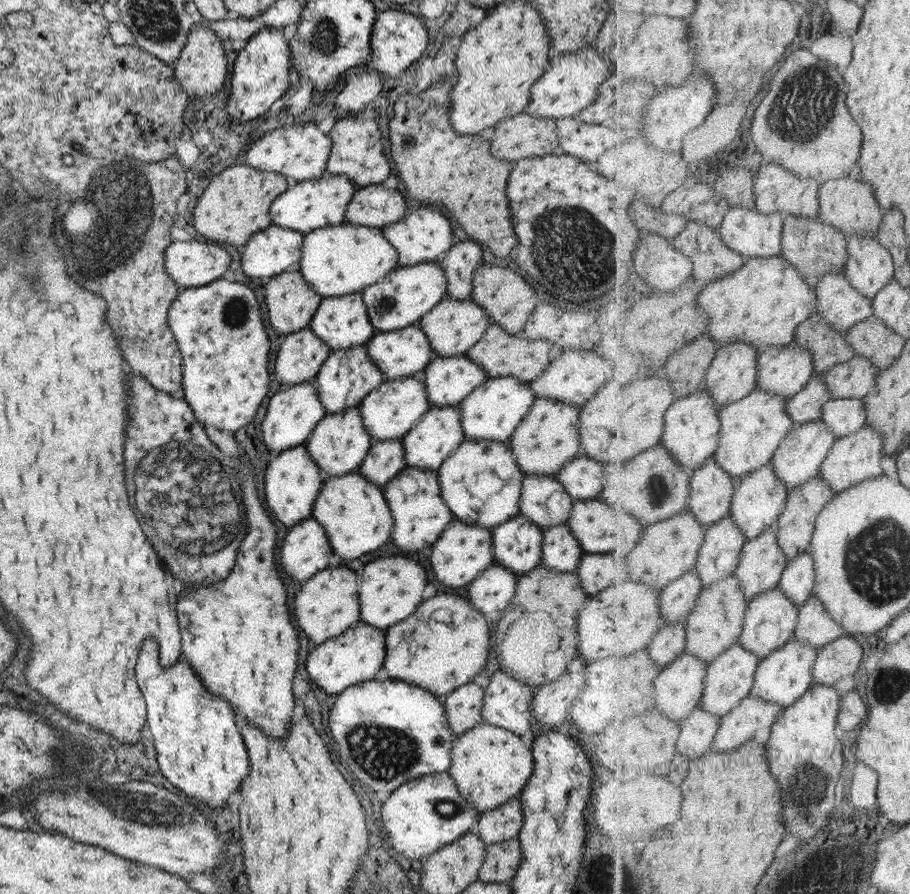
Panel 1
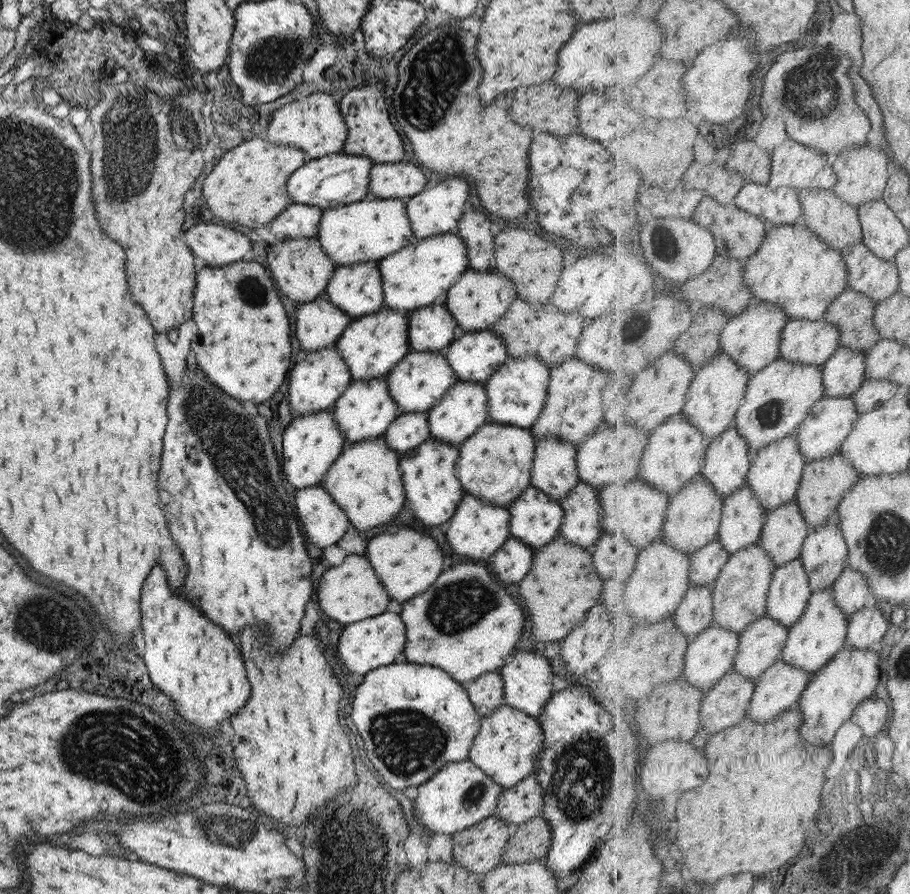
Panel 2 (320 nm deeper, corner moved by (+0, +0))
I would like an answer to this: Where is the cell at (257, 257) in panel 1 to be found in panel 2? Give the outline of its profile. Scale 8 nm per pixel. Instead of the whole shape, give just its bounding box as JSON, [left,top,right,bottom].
[269,204,322,242]

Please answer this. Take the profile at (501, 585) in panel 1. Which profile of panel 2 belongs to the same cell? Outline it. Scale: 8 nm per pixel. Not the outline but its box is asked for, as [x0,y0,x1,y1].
[490,536,533,582]

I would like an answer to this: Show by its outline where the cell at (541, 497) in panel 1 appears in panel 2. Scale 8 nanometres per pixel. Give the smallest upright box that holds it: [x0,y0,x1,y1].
[530,438,578,501]

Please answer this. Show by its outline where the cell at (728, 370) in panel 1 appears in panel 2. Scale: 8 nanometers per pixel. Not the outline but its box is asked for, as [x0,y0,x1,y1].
[721,300,790,374]

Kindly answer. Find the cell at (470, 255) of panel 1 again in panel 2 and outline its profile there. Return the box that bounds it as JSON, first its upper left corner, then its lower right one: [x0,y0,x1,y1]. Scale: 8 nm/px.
[456,208,493,272]

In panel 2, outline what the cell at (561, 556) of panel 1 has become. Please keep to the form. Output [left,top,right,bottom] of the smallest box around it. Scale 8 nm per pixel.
[557,481,603,548]

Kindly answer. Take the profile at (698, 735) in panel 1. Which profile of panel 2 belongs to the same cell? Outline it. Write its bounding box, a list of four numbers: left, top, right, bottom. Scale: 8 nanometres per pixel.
[700,669,756,736]

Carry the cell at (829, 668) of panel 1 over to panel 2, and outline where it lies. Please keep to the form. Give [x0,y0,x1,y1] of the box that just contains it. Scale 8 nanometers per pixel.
[847,606,889,648]

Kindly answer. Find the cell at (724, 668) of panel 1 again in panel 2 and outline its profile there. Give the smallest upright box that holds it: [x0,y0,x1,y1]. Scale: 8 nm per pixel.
[734,617,790,680]

